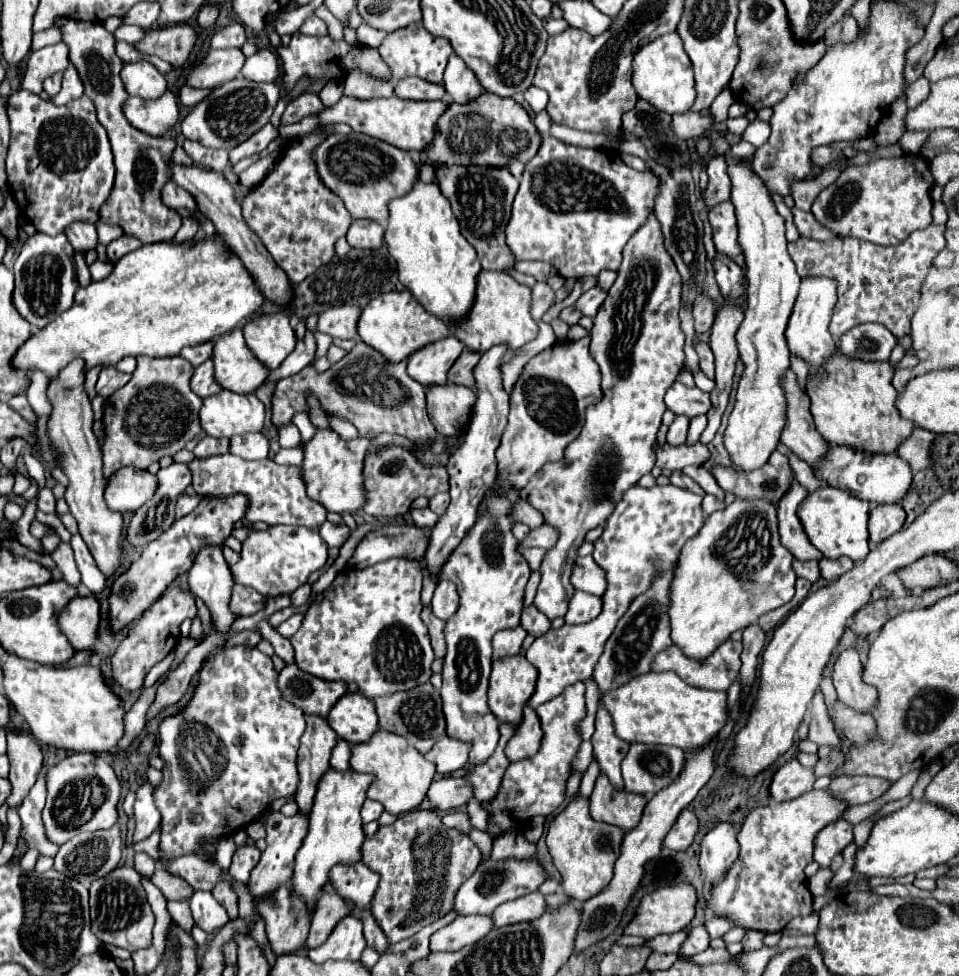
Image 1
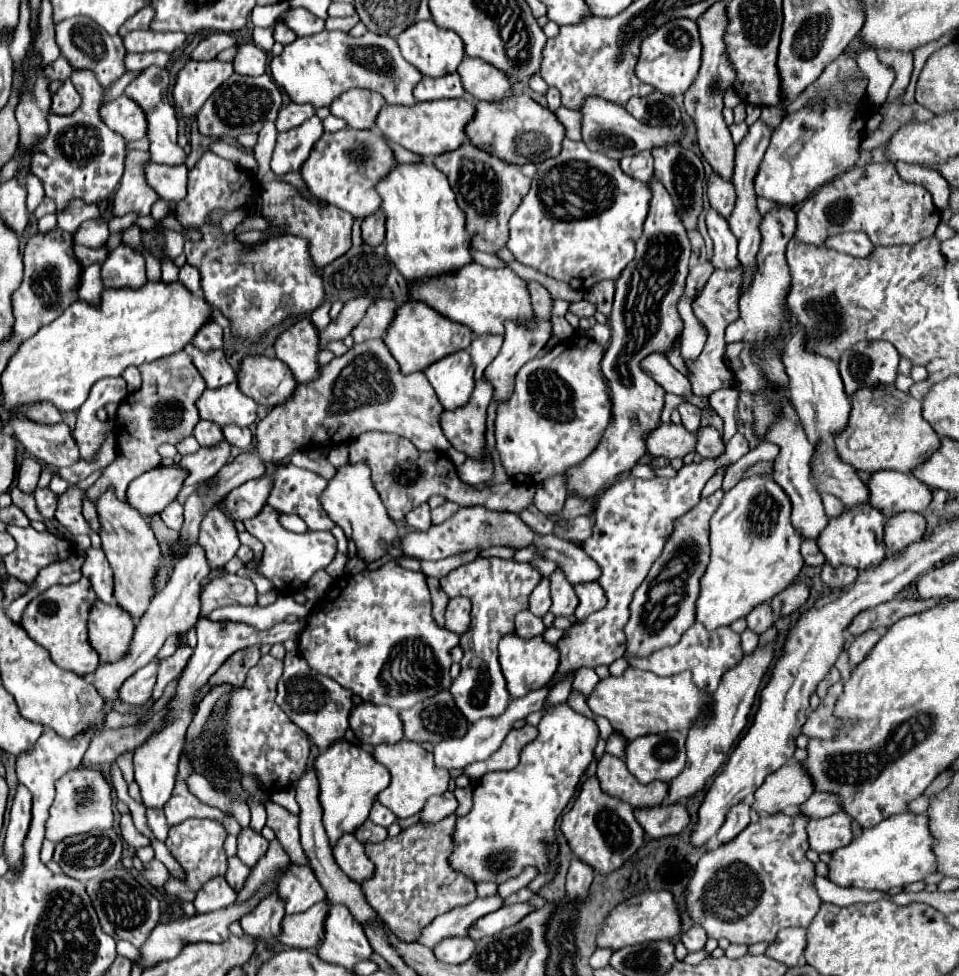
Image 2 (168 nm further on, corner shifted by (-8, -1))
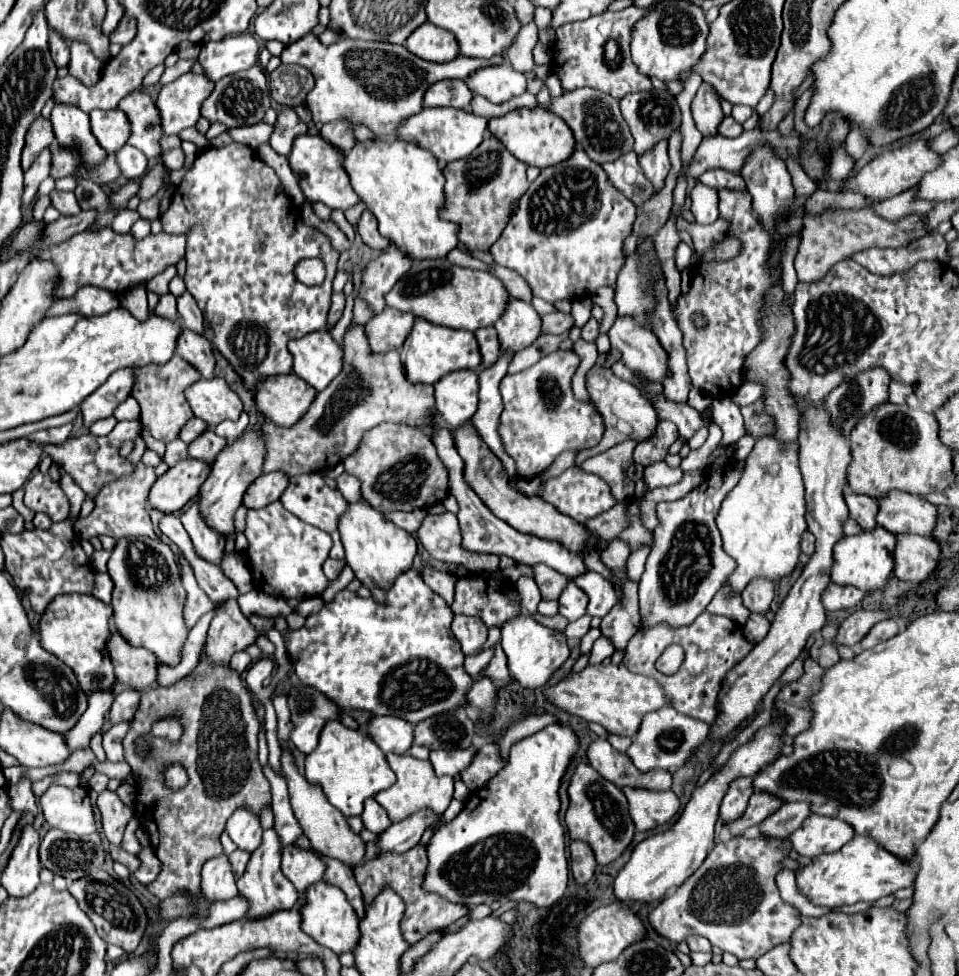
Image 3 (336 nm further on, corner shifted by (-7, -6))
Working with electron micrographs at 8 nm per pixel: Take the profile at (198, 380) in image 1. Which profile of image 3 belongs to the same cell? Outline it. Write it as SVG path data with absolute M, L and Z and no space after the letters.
M182 330L178 338L176 354L182 356L186 362L190 362L204 378L214 376L214 356L212 356L212 344L202 336L194 334L192 330Z

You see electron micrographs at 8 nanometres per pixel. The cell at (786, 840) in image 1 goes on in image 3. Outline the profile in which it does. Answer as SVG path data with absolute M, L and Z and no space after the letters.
M732 838L730 842L716 844L704 864L670 896L666 896L648 916L652 928L662 936L676 944L686 940L688 936L704 936L712 942L712 946L722 948L722 952L730 952L742 958L760 958L770 948L784 944L790 940L792 932L800 926L800 912L782 902L778 888L774 884L774 876L780 870L780 862L786 858L786 850L782 848L782 840L768 838Z

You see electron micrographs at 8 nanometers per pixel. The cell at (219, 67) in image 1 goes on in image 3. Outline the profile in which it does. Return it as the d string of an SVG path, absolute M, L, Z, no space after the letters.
M182 74L174 82L162 86L156 106L162 118L164 134L180 134L200 118L200 106L212 92L214 84L204 74Z

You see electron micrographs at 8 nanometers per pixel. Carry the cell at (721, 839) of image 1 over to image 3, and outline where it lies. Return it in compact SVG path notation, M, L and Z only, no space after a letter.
M736 778L734 782L730 782L722 804L720 804L720 816L724 822L736 820L742 816L742 812L746 810L748 798L752 796L752 778Z

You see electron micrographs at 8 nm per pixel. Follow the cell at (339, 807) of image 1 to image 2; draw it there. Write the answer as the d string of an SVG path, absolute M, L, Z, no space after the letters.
M345 739L333 743L327 751L315 759L315 771L319 777L319 801L323 807L323 825L331 847L343 837L343 833L355 833L367 819L373 801L389 785L389 771L379 765L369 751L347 743Z

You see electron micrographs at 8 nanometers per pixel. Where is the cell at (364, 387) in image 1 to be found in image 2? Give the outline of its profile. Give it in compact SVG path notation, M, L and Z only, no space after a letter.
M371 339L365 343L355 343L345 355L335 357L329 365L319 369L319 377L315 381L309 383L299 383L295 387L295 393L283 403L277 405L269 411L269 415L257 423L257 433L255 433L255 453L251 455L251 451L237 455L231 463L227 463L215 477L209 479L207 485L199 487L195 493L189 495L189 499L185 501L185 523L181 529L181 545L189 547L193 543L197 543L197 535L199 535L199 525L203 521L203 509L207 509L207 505L215 505L219 503L219 499L223 499L231 489L243 485L245 481L257 479L263 475L265 471L265 461L281 461L287 455L293 455L299 449L305 447L313 447L313 449L331 449L335 445L341 443L349 443L355 437L359 437L361 433L367 431L387 431L387 433L395 433L399 437L409 439L419 451L447 451L451 447L451 443L447 441L447 437L443 435L441 427L439 427L439 415L441 415L443 407L439 405L439 399L435 397L435 391L431 389L427 377L419 371L419 373L411 373L411 375L403 375L399 371L397 361L391 357L389 349L385 347L383 339Z

